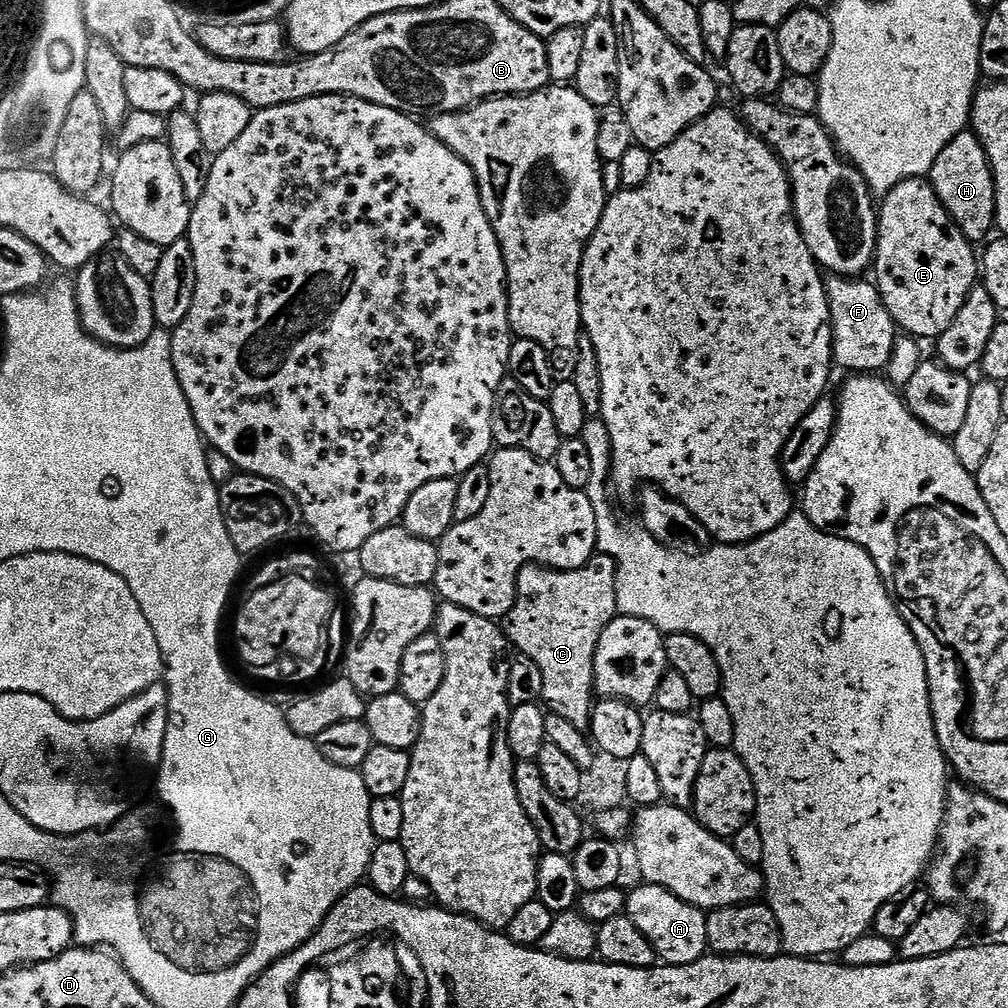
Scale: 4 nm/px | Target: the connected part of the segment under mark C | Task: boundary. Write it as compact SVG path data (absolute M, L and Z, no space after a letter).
M597 554L580 568L569 572L549 570L543 566L523 568L516 575L516 601L503 617L502 627L509 645L519 654L532 658L542 670L544 695L543 703L548 712L567 718L578 726L578 730L588 732L592 722L594 703L594 658L602 630L610 626L618 613L616 610L616 559L613 556Z

